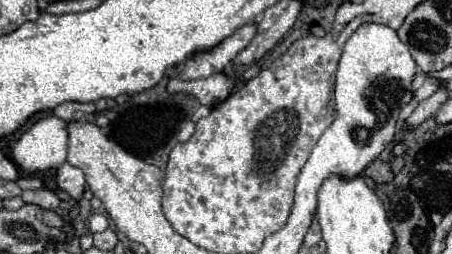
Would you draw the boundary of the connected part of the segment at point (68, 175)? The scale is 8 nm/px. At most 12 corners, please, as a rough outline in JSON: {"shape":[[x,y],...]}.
{"shape":[[63,163],[57,185],[75,201],[83,197],[85,175],[79,167]]}

